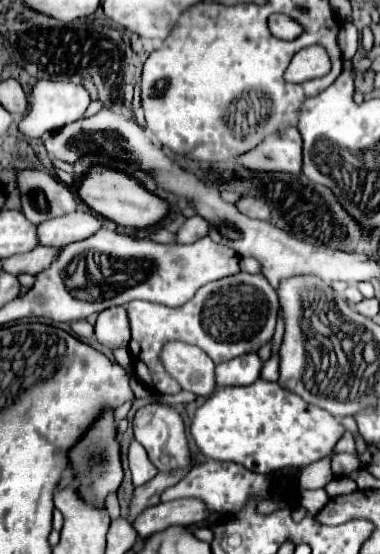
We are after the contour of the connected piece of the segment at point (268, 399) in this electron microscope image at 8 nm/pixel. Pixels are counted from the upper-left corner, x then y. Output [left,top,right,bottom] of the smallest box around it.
[190,379,344,475]

